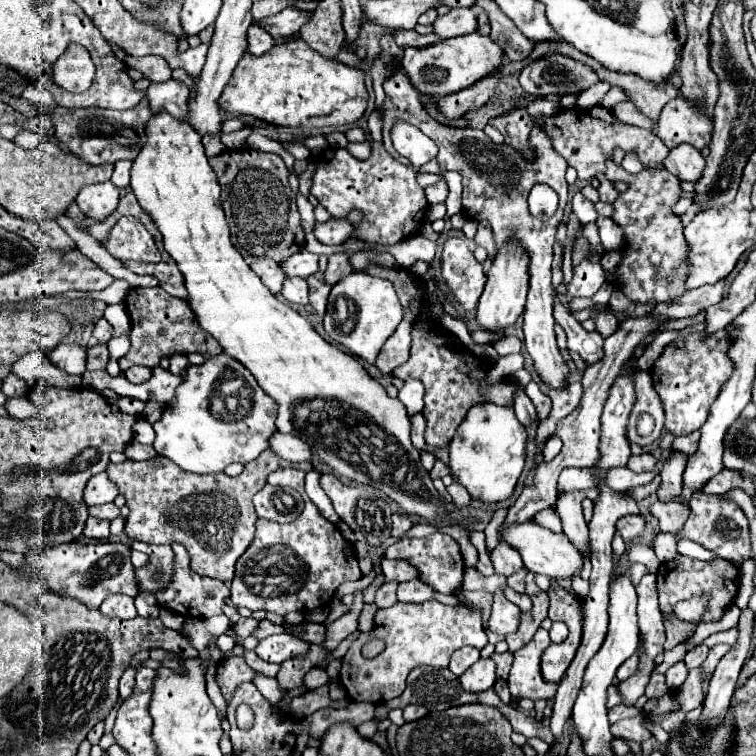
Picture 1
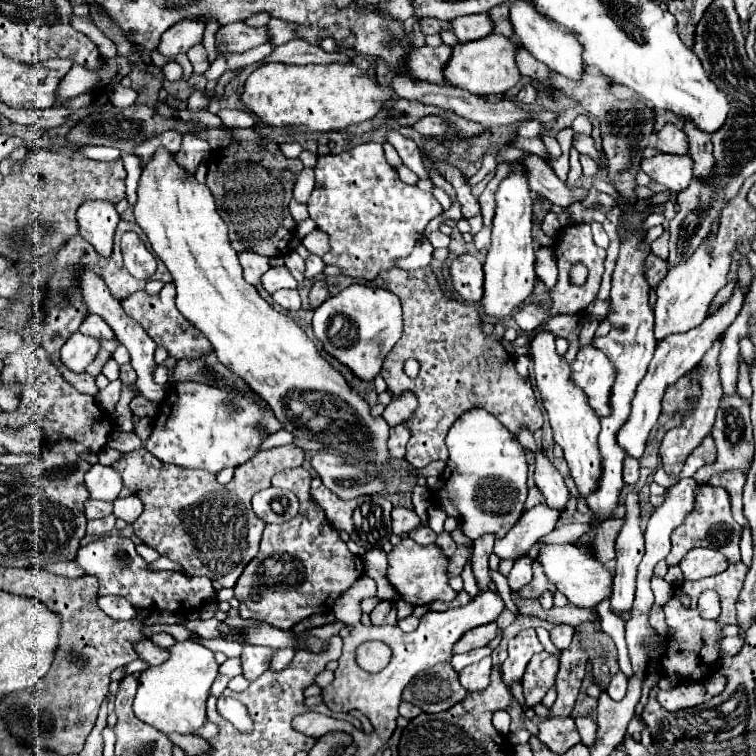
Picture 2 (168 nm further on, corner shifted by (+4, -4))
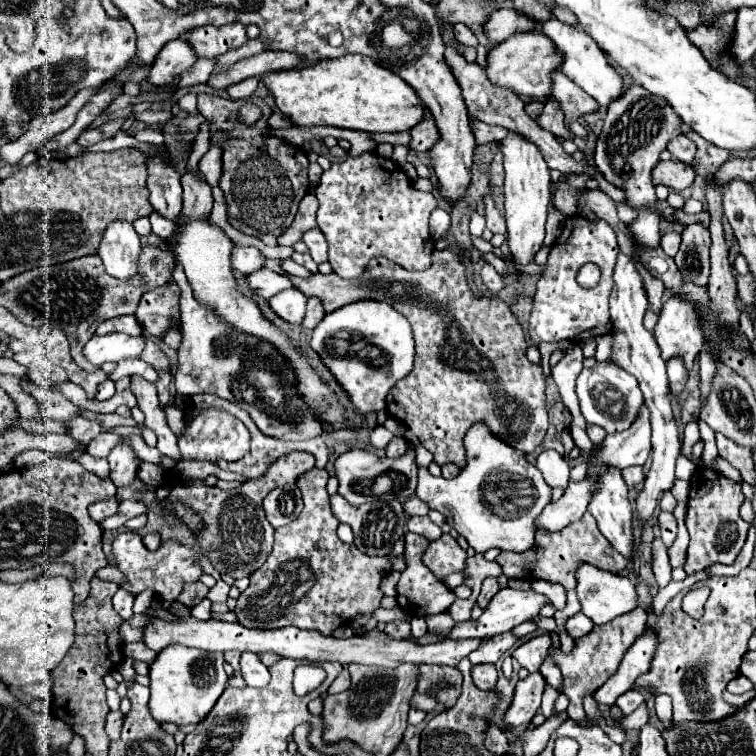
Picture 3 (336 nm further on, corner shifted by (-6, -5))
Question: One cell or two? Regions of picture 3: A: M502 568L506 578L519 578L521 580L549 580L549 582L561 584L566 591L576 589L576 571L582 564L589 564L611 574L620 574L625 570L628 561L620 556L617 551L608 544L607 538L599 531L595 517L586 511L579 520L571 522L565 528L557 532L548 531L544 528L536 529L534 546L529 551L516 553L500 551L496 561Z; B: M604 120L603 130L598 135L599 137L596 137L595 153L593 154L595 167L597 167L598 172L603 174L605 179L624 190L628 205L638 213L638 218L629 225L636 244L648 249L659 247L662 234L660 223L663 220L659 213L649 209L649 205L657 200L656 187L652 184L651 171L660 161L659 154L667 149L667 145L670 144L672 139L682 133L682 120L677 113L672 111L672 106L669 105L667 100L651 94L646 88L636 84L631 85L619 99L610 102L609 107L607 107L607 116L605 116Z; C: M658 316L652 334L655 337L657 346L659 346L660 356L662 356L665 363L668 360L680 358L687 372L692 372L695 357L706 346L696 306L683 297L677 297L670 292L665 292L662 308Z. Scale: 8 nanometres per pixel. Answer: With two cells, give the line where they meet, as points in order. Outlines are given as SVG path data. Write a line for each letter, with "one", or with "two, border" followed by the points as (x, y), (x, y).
A: one
B: one
C: one

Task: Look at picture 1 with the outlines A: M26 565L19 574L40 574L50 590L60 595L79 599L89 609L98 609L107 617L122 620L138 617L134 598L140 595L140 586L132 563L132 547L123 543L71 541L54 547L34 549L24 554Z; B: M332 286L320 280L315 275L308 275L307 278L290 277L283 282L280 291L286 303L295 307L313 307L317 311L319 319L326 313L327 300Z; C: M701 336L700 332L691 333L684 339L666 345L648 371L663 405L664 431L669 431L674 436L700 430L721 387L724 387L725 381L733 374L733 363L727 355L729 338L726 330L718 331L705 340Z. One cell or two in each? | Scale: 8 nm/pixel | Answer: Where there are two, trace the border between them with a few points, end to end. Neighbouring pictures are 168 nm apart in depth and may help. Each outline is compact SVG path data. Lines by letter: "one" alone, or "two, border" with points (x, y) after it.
A: two, border (133, 598), (122, 593), (110, 594), (98, 606), (99, 609)
B: two, border (306, 278), (308, 292), (309, 306)
C: one

